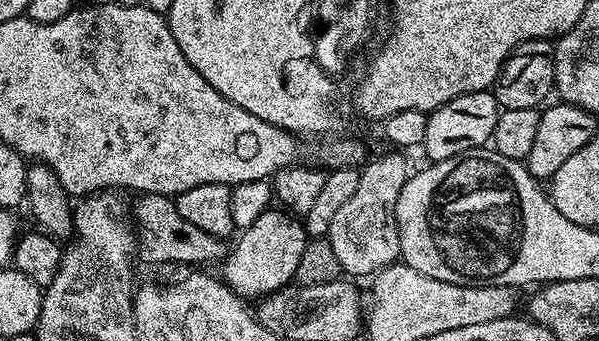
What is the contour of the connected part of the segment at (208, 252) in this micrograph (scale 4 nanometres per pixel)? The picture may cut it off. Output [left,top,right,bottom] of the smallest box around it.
[136,194,226,264]

